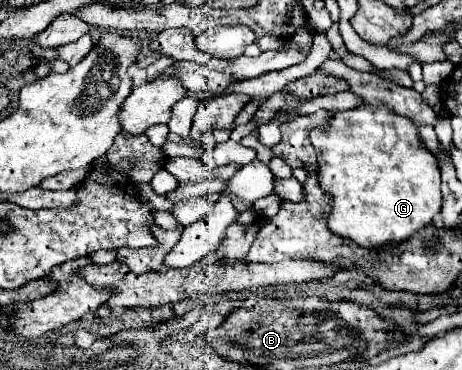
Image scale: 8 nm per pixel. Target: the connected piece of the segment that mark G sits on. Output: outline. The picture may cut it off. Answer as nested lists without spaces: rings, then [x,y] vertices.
[[[359,105],[355,109],[349,109],[349,111],[341,111],[341,113],[335,113],[327,125],[323,127],[317,127],[317,129],[311,129],[309,133],[309,139],[311,139],[311,145],[315,147],[315,153],[317,153],[317,161],[319,161],[319,175],[321,175],[321,187],[325,191],[329,191],[333,195],[333,211],[329,215],[329,229],[339,235],[339,237],[345,237],[345,239],[351,239],[355,241],[359,247],[365,247],[365,249],[371,249],[371,247],[383,247],[383,243],[401,243],[405,239],[409,239],[415,231],[427,227],[433,217],[441,211],[441,171],[439,171],[439,159],[423,147],[421,143],[421,137],[419,137],[419,127],[417,123],[413,123],[411,119],[407,117],[401,117],[401,115],[395,115],[389,107],[385,105]]]

